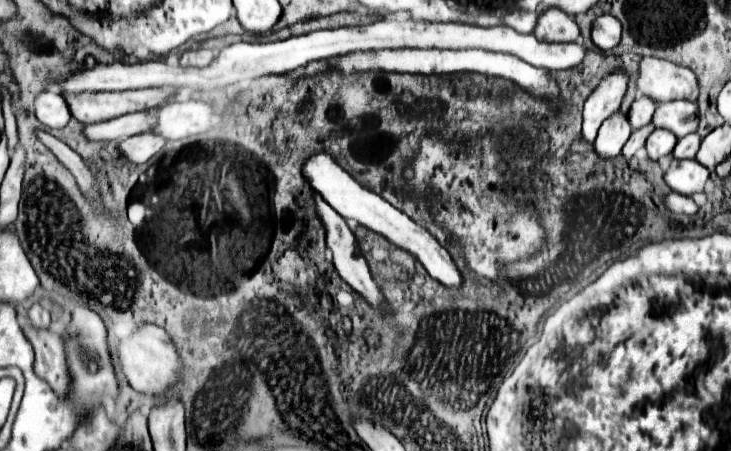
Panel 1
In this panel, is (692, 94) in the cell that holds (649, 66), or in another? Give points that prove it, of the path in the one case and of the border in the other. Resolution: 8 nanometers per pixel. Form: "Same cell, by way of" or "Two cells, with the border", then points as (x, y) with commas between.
Same cell, by way of (695, 91)

